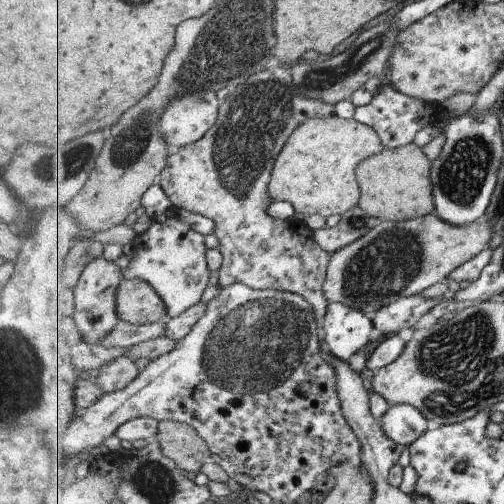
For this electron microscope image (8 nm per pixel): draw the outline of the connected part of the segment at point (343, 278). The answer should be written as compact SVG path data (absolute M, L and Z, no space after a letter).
M435 213L406 221L383 220L364 237L336 250L331 255L325 282L327 300L330 303L345 303L347 307L357 308L373 320L377 311L385 305L390 305L399 298L422 294L430 286L447 280L458 266L488 248L493 232L493 227L490 226L486 216L464 227L453 226Z

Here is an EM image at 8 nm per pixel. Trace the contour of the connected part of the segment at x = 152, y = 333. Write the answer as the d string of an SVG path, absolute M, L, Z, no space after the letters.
M167 318L156 322L147 323L146 325L138 325L120 319L113 330L113 333L102 342L101 345L106 347L124 347L126 349L133 348L142 342L165 336Z

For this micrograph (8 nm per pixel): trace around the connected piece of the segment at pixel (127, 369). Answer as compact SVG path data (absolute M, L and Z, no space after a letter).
M123 355L102 366L96 381L101 390L107 394L129 386L139 376L139 373L135 361Z

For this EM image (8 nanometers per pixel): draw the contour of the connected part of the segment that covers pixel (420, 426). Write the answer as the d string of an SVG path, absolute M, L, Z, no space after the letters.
M395 405L381 416L385 432L404 447L416 443L433 425L431 421L413 405Z

